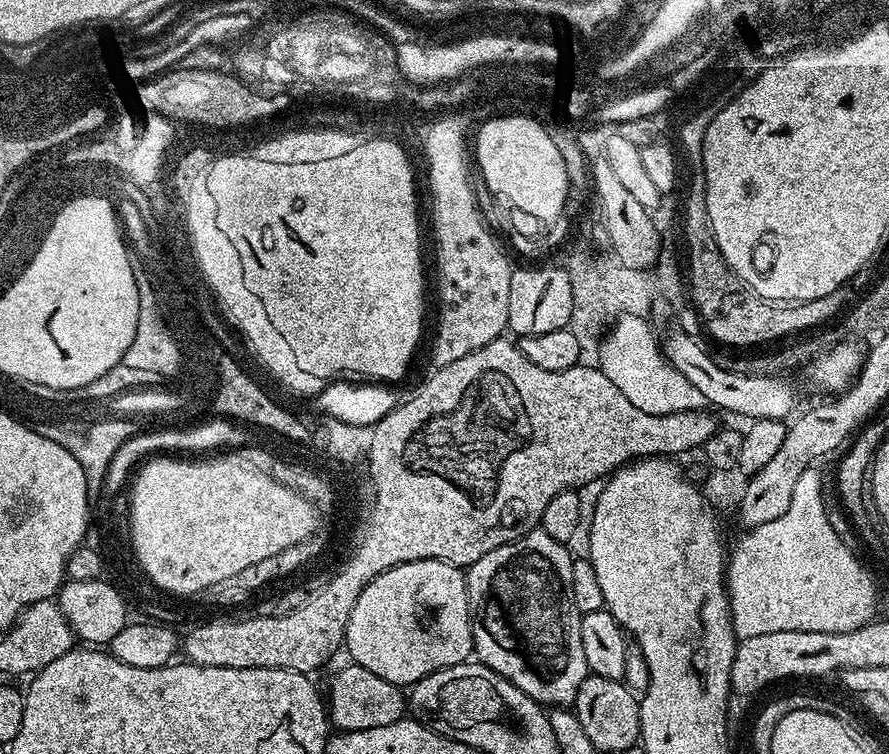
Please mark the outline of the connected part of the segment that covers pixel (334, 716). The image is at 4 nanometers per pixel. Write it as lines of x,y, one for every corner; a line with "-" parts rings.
345,664
345,668
337,670
328,692
326,688
326,711
333,729
340,732
357,732
370,730
374,726
390,726
405,719
406,696
401,685
386,682
378,678
378,674
370,674
370,670
357,664

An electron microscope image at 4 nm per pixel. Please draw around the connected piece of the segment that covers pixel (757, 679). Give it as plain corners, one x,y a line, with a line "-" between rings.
782,630
774,634
758,634
754,638
740,640
736,645
736,657
732,663
730,688
740,696
752,696
759,688
772,684
775,680
784,680
787,676
797,676
805,681
814,682
814,662
824,644
832,646
828,638
810,638
810,632

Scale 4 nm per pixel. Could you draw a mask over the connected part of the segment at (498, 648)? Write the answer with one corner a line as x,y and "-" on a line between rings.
533,530
527,532
524,536
519,536
514,542
490,550
490,554
482,554
482,558
478,558
478,562
467,565
464,578
466,594
468,595
468,614
472,617
472,650
475,659
490,670
494,670
502,678
509,680
514,686
518,686
518,690
522,690
522,694
534,698
541,706
575,705
578,686
582,686
582,682
590,674
586,662
586,653
582,651
581,613
576,611
570,590
570,570
574,556
573,553
568,553
568,550
565,545
554,542
554,538
550,538
550,534

